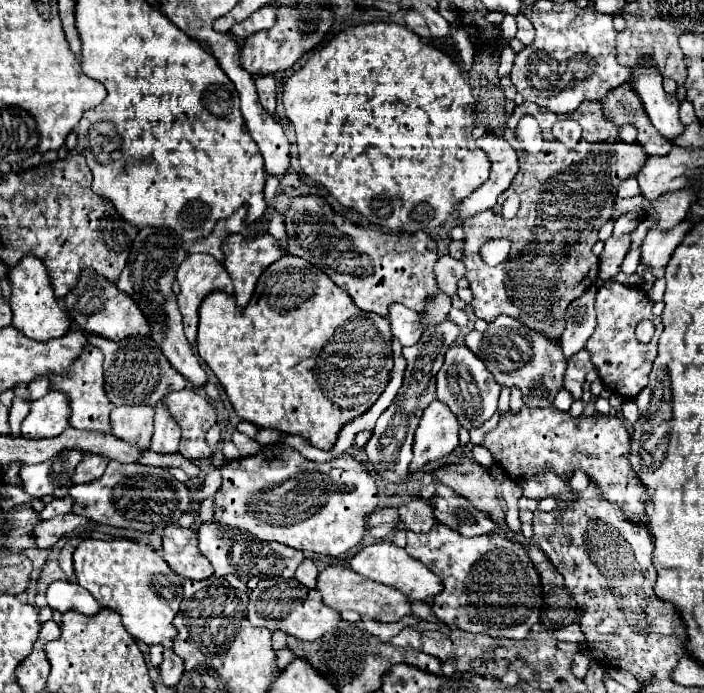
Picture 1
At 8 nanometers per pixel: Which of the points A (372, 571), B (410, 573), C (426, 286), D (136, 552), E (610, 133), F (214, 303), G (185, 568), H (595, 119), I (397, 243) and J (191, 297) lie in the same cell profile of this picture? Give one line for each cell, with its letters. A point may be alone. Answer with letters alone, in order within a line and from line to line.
A B
C I
D
E H
F
G
J

